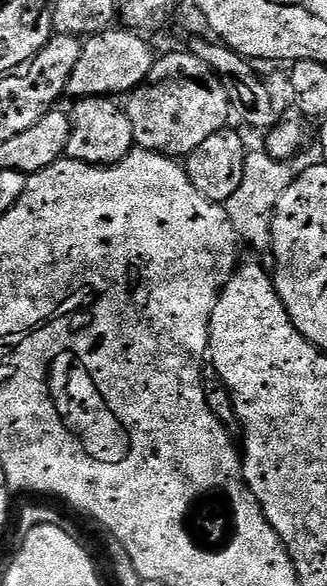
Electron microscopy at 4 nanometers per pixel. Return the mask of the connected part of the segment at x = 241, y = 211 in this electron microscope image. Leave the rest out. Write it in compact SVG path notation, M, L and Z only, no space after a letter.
M263 148L249 149L242 174L242 184L238 184L238 192L234 192L234 196L230 196L230 200L226 203L228 215L238 232L241 243L247 249L249 246L250 249L260 253L258 261L265 268L276 265L276 256L272 251L274 240L272 225L278 208L278 200L282 200L286 188L290 188L290 184L296 179L297 171L292 170L292 165L291 161L283 162L270 156Z

